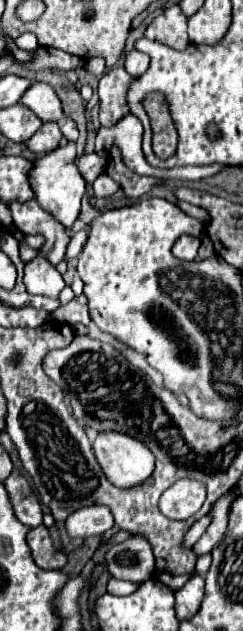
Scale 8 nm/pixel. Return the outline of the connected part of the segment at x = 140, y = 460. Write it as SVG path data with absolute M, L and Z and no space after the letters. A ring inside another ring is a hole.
M99 433L93 451L109 483L119 489L143 485L155 467L153 453L141 441L123 433Z

